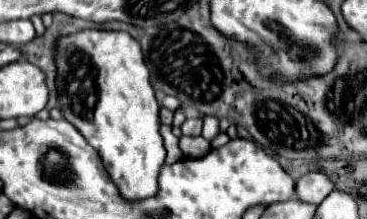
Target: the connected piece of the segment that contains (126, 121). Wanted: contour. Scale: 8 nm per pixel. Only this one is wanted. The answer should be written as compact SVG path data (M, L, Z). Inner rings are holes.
M82 30L74 36L60 38L56 42L56 66L58 66L58 102L66 120L70 120L78 132L88 140L88 144L98 150L106 172L112 182L118 186L118 192L124 200L144 200L152 198L158 192L158 172L164 164L166 150L162 136L158 132L158 102L154 88L150 86L150 74L146 70L142 50L134 38L126 32L98 32Z

